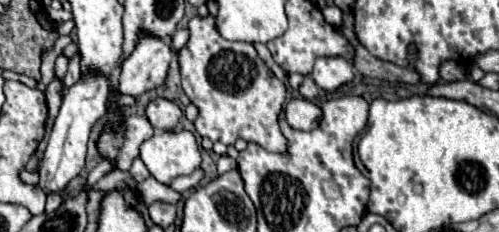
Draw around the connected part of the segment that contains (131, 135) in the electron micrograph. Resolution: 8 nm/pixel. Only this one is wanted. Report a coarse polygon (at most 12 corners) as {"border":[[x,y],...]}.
{"border":[[146,116],[126,118],[126,138],[116,166],[130,170],[140,144],[154,134]]}

